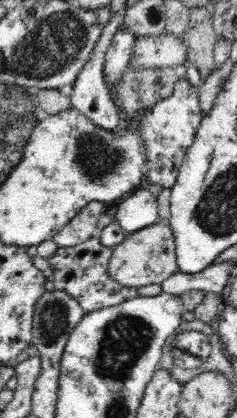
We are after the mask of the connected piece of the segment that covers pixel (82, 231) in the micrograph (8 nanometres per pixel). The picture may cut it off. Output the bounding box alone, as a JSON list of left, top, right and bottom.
[52,201,107,247]

